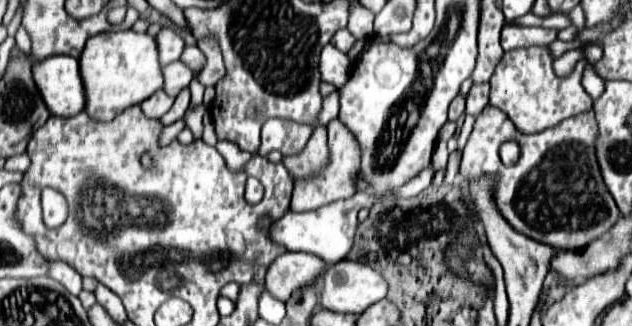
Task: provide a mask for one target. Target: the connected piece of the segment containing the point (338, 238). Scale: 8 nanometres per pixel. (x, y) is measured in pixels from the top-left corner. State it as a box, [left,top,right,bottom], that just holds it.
[272,192,374,264]

